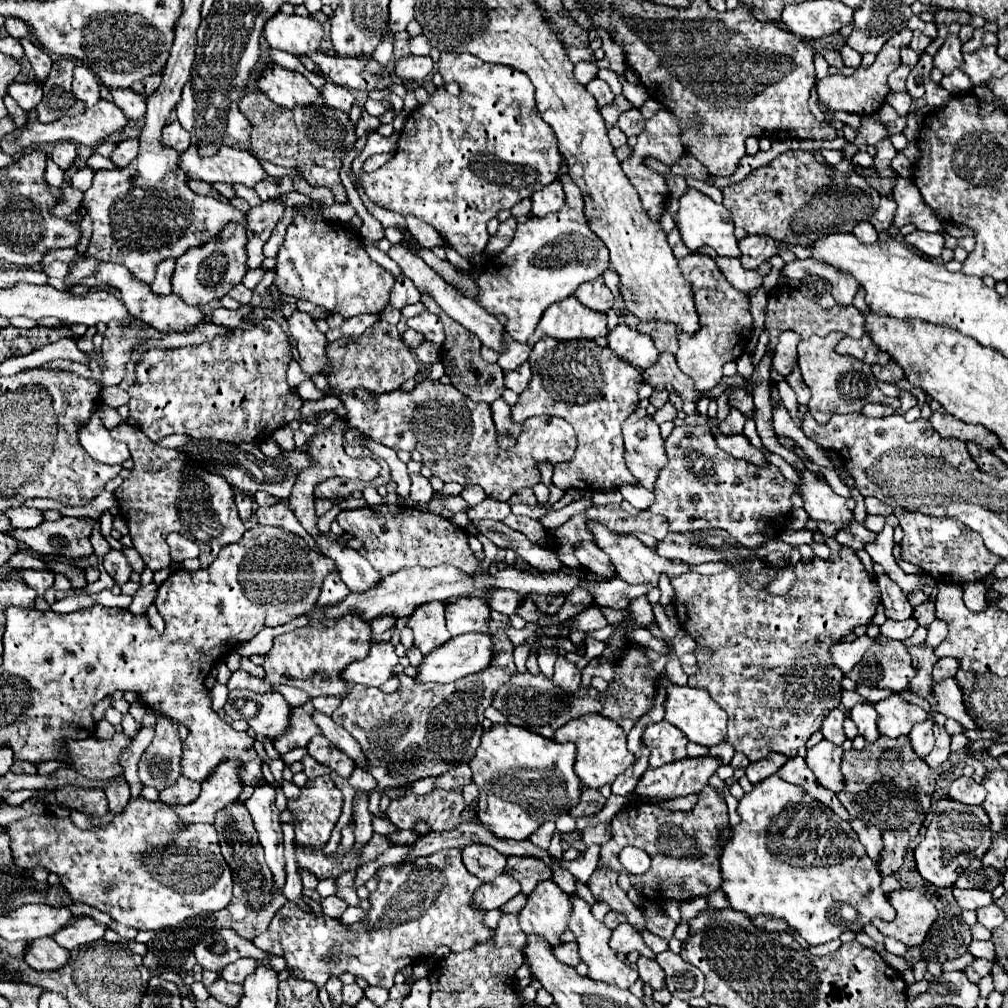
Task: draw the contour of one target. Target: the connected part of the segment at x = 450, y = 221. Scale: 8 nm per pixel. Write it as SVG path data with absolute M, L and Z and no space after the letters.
M441 53L441 59L439 59L439 73L443 75L443 81L445 85L447 83L459 83L461 87L461 93L457 97L449 95L445 91L445 87L439 87L435 89L435 93L429 95L429 101L425 105L419 105L405 121L405 127L401 131L401 137L397 141L397 153L395 157L385 163L383 167L379 167L377 171L373 173L361 173L361 187L365 191L365 195L379 207L383 209L389 209L393 213L401 213L401 215L415 215L417 219L423 219L425 223L429 223L433 229L439 231L439 235L445 239L445 243L449 243L451 247L455 247L455 251L459 255L463 255L465 259L473 257L473 253L483 253L485 245L487 245L487 239L489 239L489 233L487 233L487 221L491 217L497 215L499 209L511 209L515 203L519 203L521 199L525 197L531 197L535 191L543 189L545 185L553 183L557 177L559 177L559 169L561 169L561 163L563 163L563 157L557 149L557 139L555 139L555 133L553 129L537 115L535 111L535 99L533 99L533 87L531 87L531 81L527 79L527 75L523 75L521 71L515 71L513 67L507 67L507 65L491 65L491 63L485 63L481 59L477 59L475 55L471 53Z

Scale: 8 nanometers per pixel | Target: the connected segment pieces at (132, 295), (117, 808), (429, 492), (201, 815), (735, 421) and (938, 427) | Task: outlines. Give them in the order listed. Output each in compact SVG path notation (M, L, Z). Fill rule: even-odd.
M101 263L99 265L99 271L95 275L97 279L109 283L111 287L117 289L117 295L119 299L123 299L125 307L129 309L129 313L135 317L135 319L141 319L143 323L155 327L157 331L161 333L183 333L183 331L191 331L195 329L199 323L205 321L205 313L197 307L189 307L187 303L183 303L175 293L167 295L167 297L159 297L155 293L151 293L149 285L145 283L139 283L131 277L131 273L121 267L121 265L115 265L115 263Z
M119 775L119 777L115 777L113 781L111 781L111 787L107 787L107 799L109 799L109 809L111 809L111 813L113 815L117 815L117 813L121 813L123 809L125 809L125 805L129 803L129 785L127 785L127 781L125 781L125 777L123 775Z
M413 473L411 481L413 481L413 485L411 485L411 499L415 503L427 503L433 497L433 487L431 487L429 479L423 477L421 473Z
M229 759L227 763L215 767L215 775L211 775L211 779L203 781L201 795L195 803L173 807L173 811L185 825L195 821L213 823L215 813L231 805L239 797L241 789L243 783L239 783L239 763L235 763L235 759Z
M733 409L733 411L729 413L729 417L727 417L723 423L719 423L719 427L721 427L721 431L723 431L725 435L743 433L743 425L745 425L745 417L743 417L737 409Z
M933 411L929 417L929 423L943 437L957 437L961 441L975 441L977 445L981 445L985 449L999 445L999 439L995 435L991 435L991 431L987 431L985 427L967 425L967 423L955 419L953 415L947 415L945 411Z

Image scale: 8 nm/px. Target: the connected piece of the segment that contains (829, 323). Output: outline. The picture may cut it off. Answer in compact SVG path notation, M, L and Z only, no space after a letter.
M775 287L771 293L769 293L769 301L767 301L767 319L765 319L765 327L769 329L769 345L775 347L777 345L777 337L783 333L783 331L795 331L799 333L803 339L809 339L811 335L819 335L819 337L825 337L827 333L831 331L841 331L845 333L847 337L853 337L853 339L859 339L863 333L865 333L865 319L863 315L855 309L855 307L841 307L841 305L835 305L833 309L823 309L819 307L817 303L809 301L807 297L803 297L797 289L793 287Z

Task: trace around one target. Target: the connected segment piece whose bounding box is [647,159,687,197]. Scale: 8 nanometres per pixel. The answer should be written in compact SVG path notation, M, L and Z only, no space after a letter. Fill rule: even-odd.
M647 159L647 165L649 165L653 171L659 171L659 173L665 175L665 179L667 179L667 189L669 189L669 193L671 193L673 197L681 197L681 195L685 193L685 189L687 189L685 177L675 175L675 173L671 171L671 167L667 167L665 163L659 163L657 159Z

